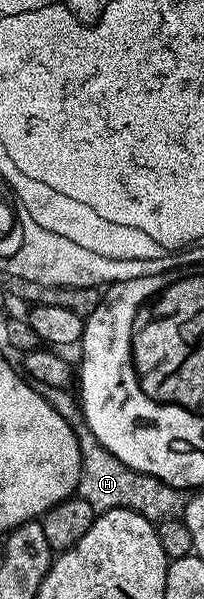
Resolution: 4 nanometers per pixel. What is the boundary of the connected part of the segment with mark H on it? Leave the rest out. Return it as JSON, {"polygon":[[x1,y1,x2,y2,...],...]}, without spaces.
{"polygon":[[29,378,29,382,76,435,76,443,82,456,82,470,76,493,88,503,92,503,95,514,107,513,113,509,131,509,133,513,138,513,144,519,155,523,185,518,187,494,175,485,169,485,152,475,136,471,128,467,128,463,116,459,116,455,112,455,112,451,105,449,96,439,96,435,92,435,86,416,82,413,79,398,75,394,73,397,69,388,52,387,49,383,34,378]]}

